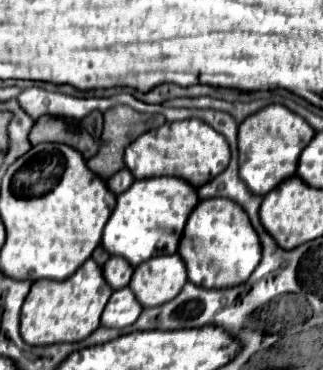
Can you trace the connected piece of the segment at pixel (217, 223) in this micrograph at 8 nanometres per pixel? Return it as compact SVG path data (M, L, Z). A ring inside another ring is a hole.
M209 198L201 200L197 204L197 210L189 216L189 222L185 226L185 238L181 238L181 250L177 250L181 258L185 258L185 268L189 270L189 282L201 288L229 288L245 282L249 274L255 270L255 266L261 262L261 242L247 218L247 214L237 206L237 202L231 202L227 198Z

